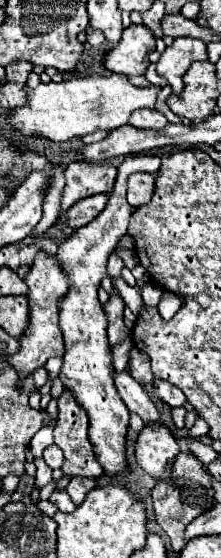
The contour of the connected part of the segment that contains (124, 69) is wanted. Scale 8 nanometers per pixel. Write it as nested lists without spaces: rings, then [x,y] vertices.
[[[128,26],[120,42],[104,56],[102,64],[106,70],[124,76],[144,76],[148,68],[148,56],[156,50],[154,34],[144,26]]]

